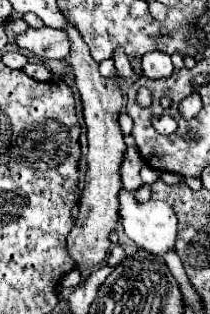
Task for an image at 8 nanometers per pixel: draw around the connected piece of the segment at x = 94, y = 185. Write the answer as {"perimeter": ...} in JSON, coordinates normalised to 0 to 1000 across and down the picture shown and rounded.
{"perimeter":[[[310,86],[310,105],[338,131],[338,162],[300,188],[319,201],[329,239],[357,252],[357,277],[376,290],[386,328],[395,328],[395,373],[414,398],[414,449],[424,449],[424,487],[414,487],[414,557],[405,557],[405,602],[376,634],[376,685],[357,704],[348,736],[319,761],[329,812],[357,825],[376,857],[443,850],[481,838],[519,793],[519,742],[538,736],[557,710],[557,666],[567,666],[567,602],[586,596],[567,583],[567,506],[586,506],[595,455],[586,424],[567,411],[567,360],[586,334],[586,309],[567,290],[567,245],[500,252],[471,239],[471,207],[433,188],[414,143],[395,137],[376,99],[357,86]]]}

